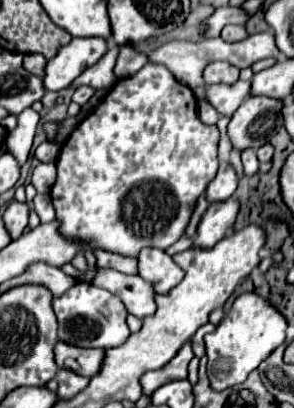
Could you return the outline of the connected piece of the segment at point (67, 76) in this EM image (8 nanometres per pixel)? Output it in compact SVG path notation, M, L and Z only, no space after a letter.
M74 38L70 44L60 48L52 60L48 60L44 86L46 90L64 90L68 88L82 70L96 64L108 50L104 38Z

